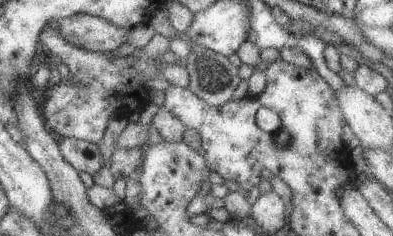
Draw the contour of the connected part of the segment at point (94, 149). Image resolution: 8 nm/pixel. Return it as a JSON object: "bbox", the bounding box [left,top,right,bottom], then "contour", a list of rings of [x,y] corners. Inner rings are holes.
{"bbox":[60,137,105,174],"contour":[[[62,137],[60,149],[65,160],[79,172],[93,174],[105,168],[101,148],[98,144],[75,137]]]}

